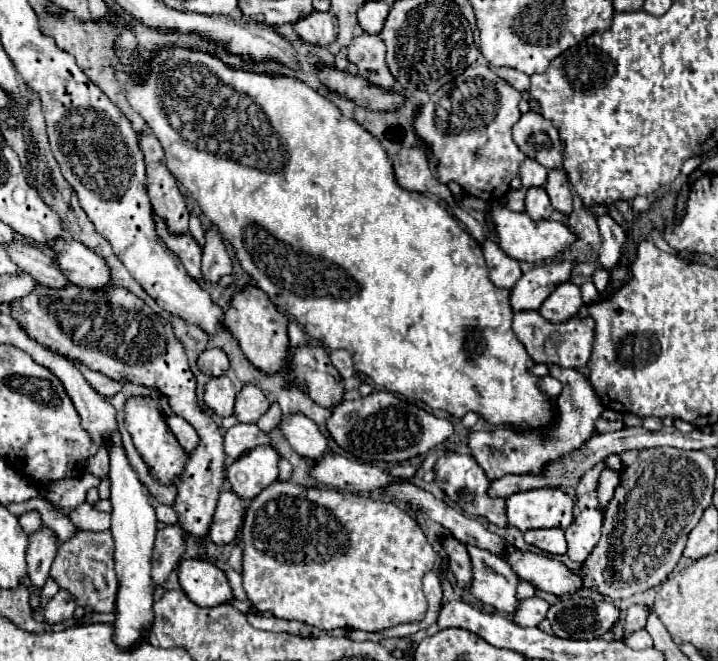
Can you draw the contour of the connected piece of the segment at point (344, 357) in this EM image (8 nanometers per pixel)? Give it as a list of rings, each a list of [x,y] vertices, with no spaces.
[[[338,349],[338,351],[332,351],[330,353],[330,359],[332,359],[332,365],[340,371],[340,375],[344,379],[350,379],[354,375],[354,369],[352,369],[352,357],[348,351],[344,349]]]

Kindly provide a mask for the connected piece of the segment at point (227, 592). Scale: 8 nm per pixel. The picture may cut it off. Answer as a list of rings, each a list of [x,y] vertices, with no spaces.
[[[182,561],[178,567],[178,579],[188,599],[200,607],[216,607],[234,601],[226,573],[208,561]]]

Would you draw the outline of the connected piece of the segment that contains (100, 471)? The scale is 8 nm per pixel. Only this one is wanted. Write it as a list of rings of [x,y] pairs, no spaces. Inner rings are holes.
[[[100,447],[96,455],[86,459],[86,471],[98,477],[106,477],[108,473],[108,449],[106,447]]]

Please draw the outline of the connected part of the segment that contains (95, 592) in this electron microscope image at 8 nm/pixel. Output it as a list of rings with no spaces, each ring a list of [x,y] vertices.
[[[78,531],[70,541],[60,543],[60,551],[52,563],[50,571],[52,579],[58,587],[68,589],[80,607],[88,607],[98,613],[110,613],[112,603],[116,597],[116,575],[112,563],[112,535],[92,533],[92,531]]]

